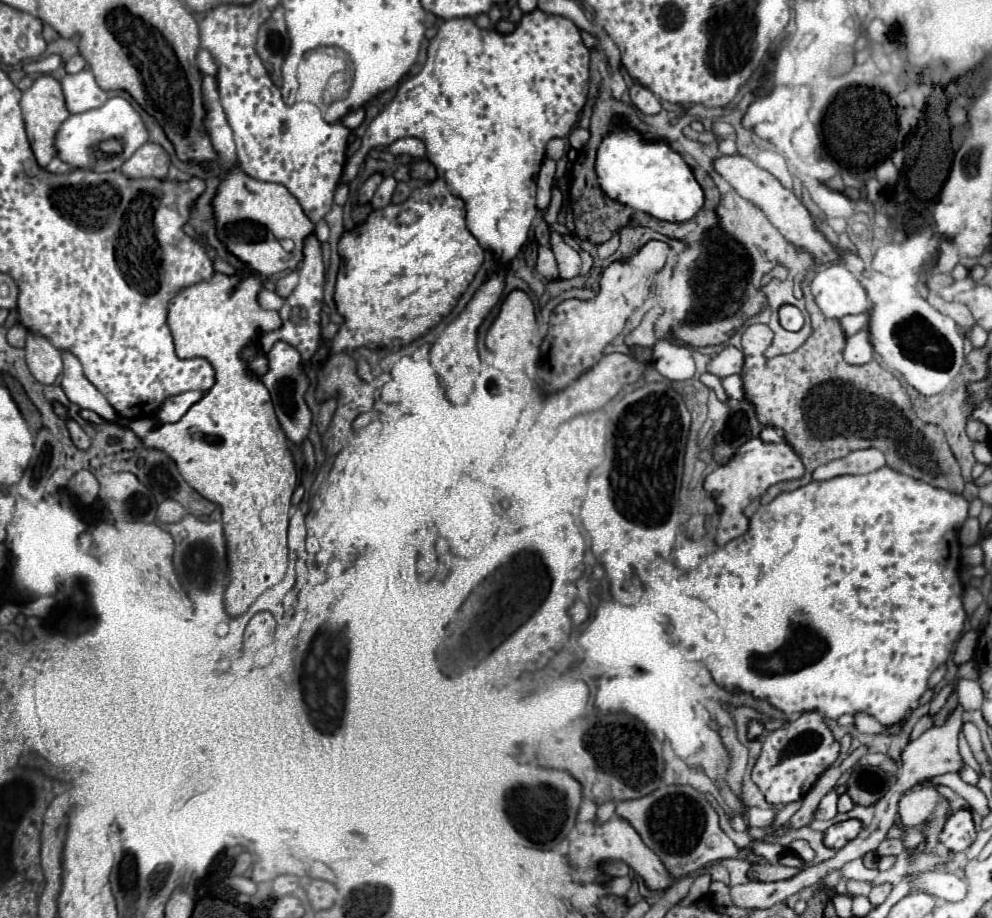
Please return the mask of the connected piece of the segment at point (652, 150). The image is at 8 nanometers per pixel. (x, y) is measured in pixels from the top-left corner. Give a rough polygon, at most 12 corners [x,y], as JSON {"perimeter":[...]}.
{"perimeter":[[625,121],[599,143],[595,173],[613,201],[689,221],[705,193],[665,139]]}

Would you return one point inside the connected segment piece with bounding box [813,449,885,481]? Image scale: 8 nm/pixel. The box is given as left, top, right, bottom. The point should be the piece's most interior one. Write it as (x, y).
(867, 460)

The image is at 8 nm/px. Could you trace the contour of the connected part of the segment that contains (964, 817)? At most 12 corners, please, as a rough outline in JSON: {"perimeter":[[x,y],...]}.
{"perimeter":[[968,810],[949,816],[939,840],[949,851],[975,841]]}

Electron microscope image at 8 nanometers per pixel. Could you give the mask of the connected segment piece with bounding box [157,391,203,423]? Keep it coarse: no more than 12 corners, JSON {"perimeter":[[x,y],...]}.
{"perimeter":[[201,391],[169,397],[157,415],[163,423],[175,423]]}

